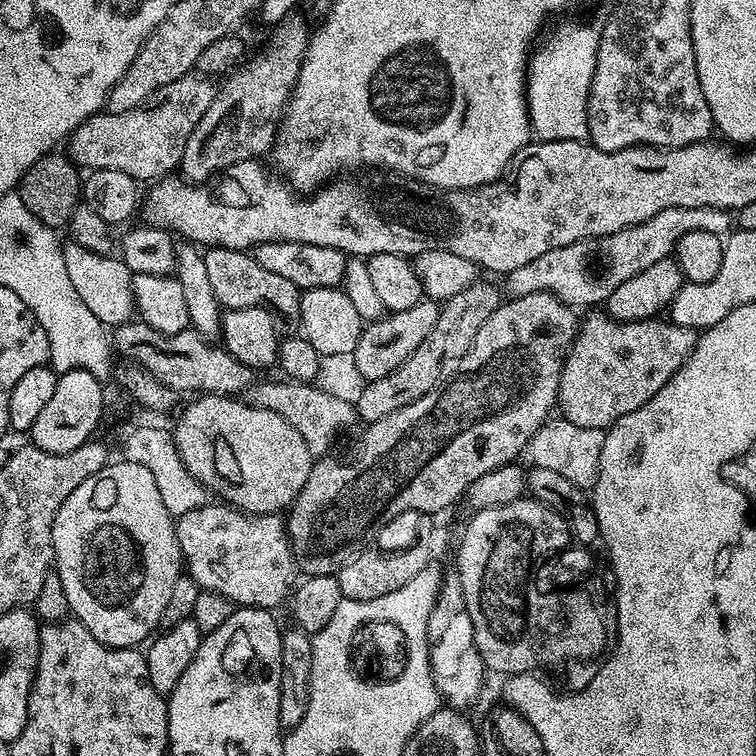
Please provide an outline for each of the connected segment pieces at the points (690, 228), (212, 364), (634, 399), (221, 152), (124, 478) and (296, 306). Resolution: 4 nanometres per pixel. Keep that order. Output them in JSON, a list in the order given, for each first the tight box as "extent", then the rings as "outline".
[{"extent":[507,208,733,306],"outline":[[[726,208],[662,210],[654,214],[654,218],[626,230],[546,250],[546,254],[534,258],[534,262],[526,262],[526,266],[518,266],[518,270],[507,273],[509,293],[512,296],[525,296],[535,292],[550,292],[564,304],[600,306],[610,298],[610,294],[614,294],[614,290],[618,290],[618,286],[622,286],[622,282],[626,282],[626,278],[634,278],[638,270],[646,270],[646,266],[654,266],[654,262],[669,259],[676,243],[686,234],[702,230],[705,234],[724,238],[733,228],[733,213]]]},{"extent":[110,322,254,396],"outline":[[[143,322],[115,325],[110,344],[120,351],[125,361],[144,367],[176,394],[211,394],[214,396],[236,396],[251,388],[254,383],[253,369],[242,366],[219,343],[209,342],[198,333],[185,330],[178,334],[162,334]]]},{"extent":[558,310,698,430],"outline":[[[600,310],[593,312],[596,312],[593,316],[585,320],[583,317],[576,339],[562,361],[558,412],[563,419],[574,422],[574,426],[607,430],[614,422],[618,422],[618,418],[626,418],[626,414],[634,414],[634,410],[646,406],[646,402],[650,402],[650,398],[654,398],[654,394],[658,394],[658,390],[662,390],[662,386],[666,386],[666,382],[678,374],[694,350],[698,332],[697,329],[683,328],[671,322],[663,324],[660,318],[624,322],[613,320]]]},{"extent":[178,15,310,185],"outline":[[[285,15],[271,29],[272,37],[269,38],[268,45],[253,60],[245,59],[223,81],[225,84],[221,83],[217,87],[214,102],[210,102],[210,110],[202,114],[202,122],[194,126],[194,134],[190,134],[186,142],[186,150],[178,169],[183,179],[203,185],[217,174],[223,173],[231,164],[263,157],[263,152],[275,145],[276,129],[280,127],[284,109],[298,82],[310,39],[308,20],[300,15]]]},{"extent":[52,458,182,648],"outline":[[[123,458],[117,459],[117,464],[109,462],[98,474],[86,478],[82,486],[62,502],[52,527],[52,554],[54,571],[60,576],[69,613],[107,648],[143,645],[160,628],[162,610],[166,610],[174,582],[178,582],[182,574],[176,520],[162,503],[149,470]]]},{"extent":[203,248,301,330],"outline":[[[208,248],[203,257],[206,275],[221,309],[261,308],[271,314],[277,329],[292,330],[299,325],[301,289],[296,288],[290,278],[282,278],[258,266],[255,255],[238,248]]]}]

